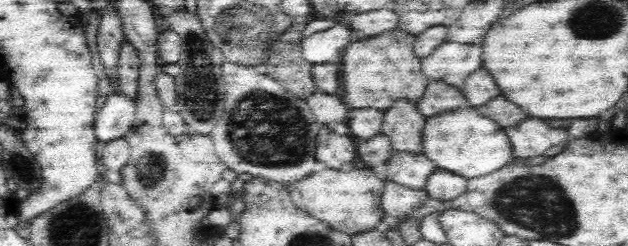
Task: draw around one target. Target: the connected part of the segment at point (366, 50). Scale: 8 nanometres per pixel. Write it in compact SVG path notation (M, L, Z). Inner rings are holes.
M384 32L370 40L352 42L344 50L340 72L342 72L342 102L352 108L376 108L388 110L396 100L410 100L412 104L424 94L429 79L420 70L420 60L412 54L414 36L406 32Z

